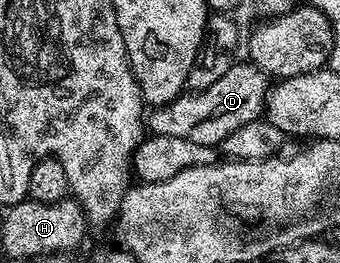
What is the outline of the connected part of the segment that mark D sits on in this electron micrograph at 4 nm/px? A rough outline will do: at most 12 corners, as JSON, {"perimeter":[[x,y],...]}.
{"perimeter":[[237,61],[147,115],[152,134],[219,147],[265,113],[270,79]]}

